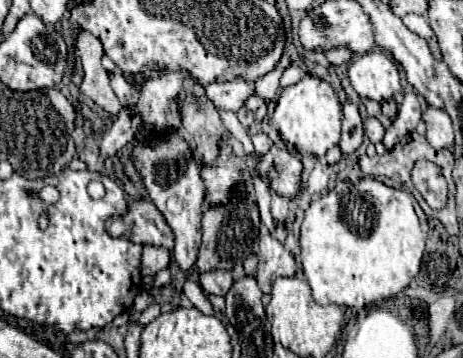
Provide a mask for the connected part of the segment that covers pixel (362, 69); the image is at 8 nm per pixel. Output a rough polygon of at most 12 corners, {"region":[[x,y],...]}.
{"region":[[383,50],[353,56],[349,80],[361,98],[401,90],[397,64]]}

